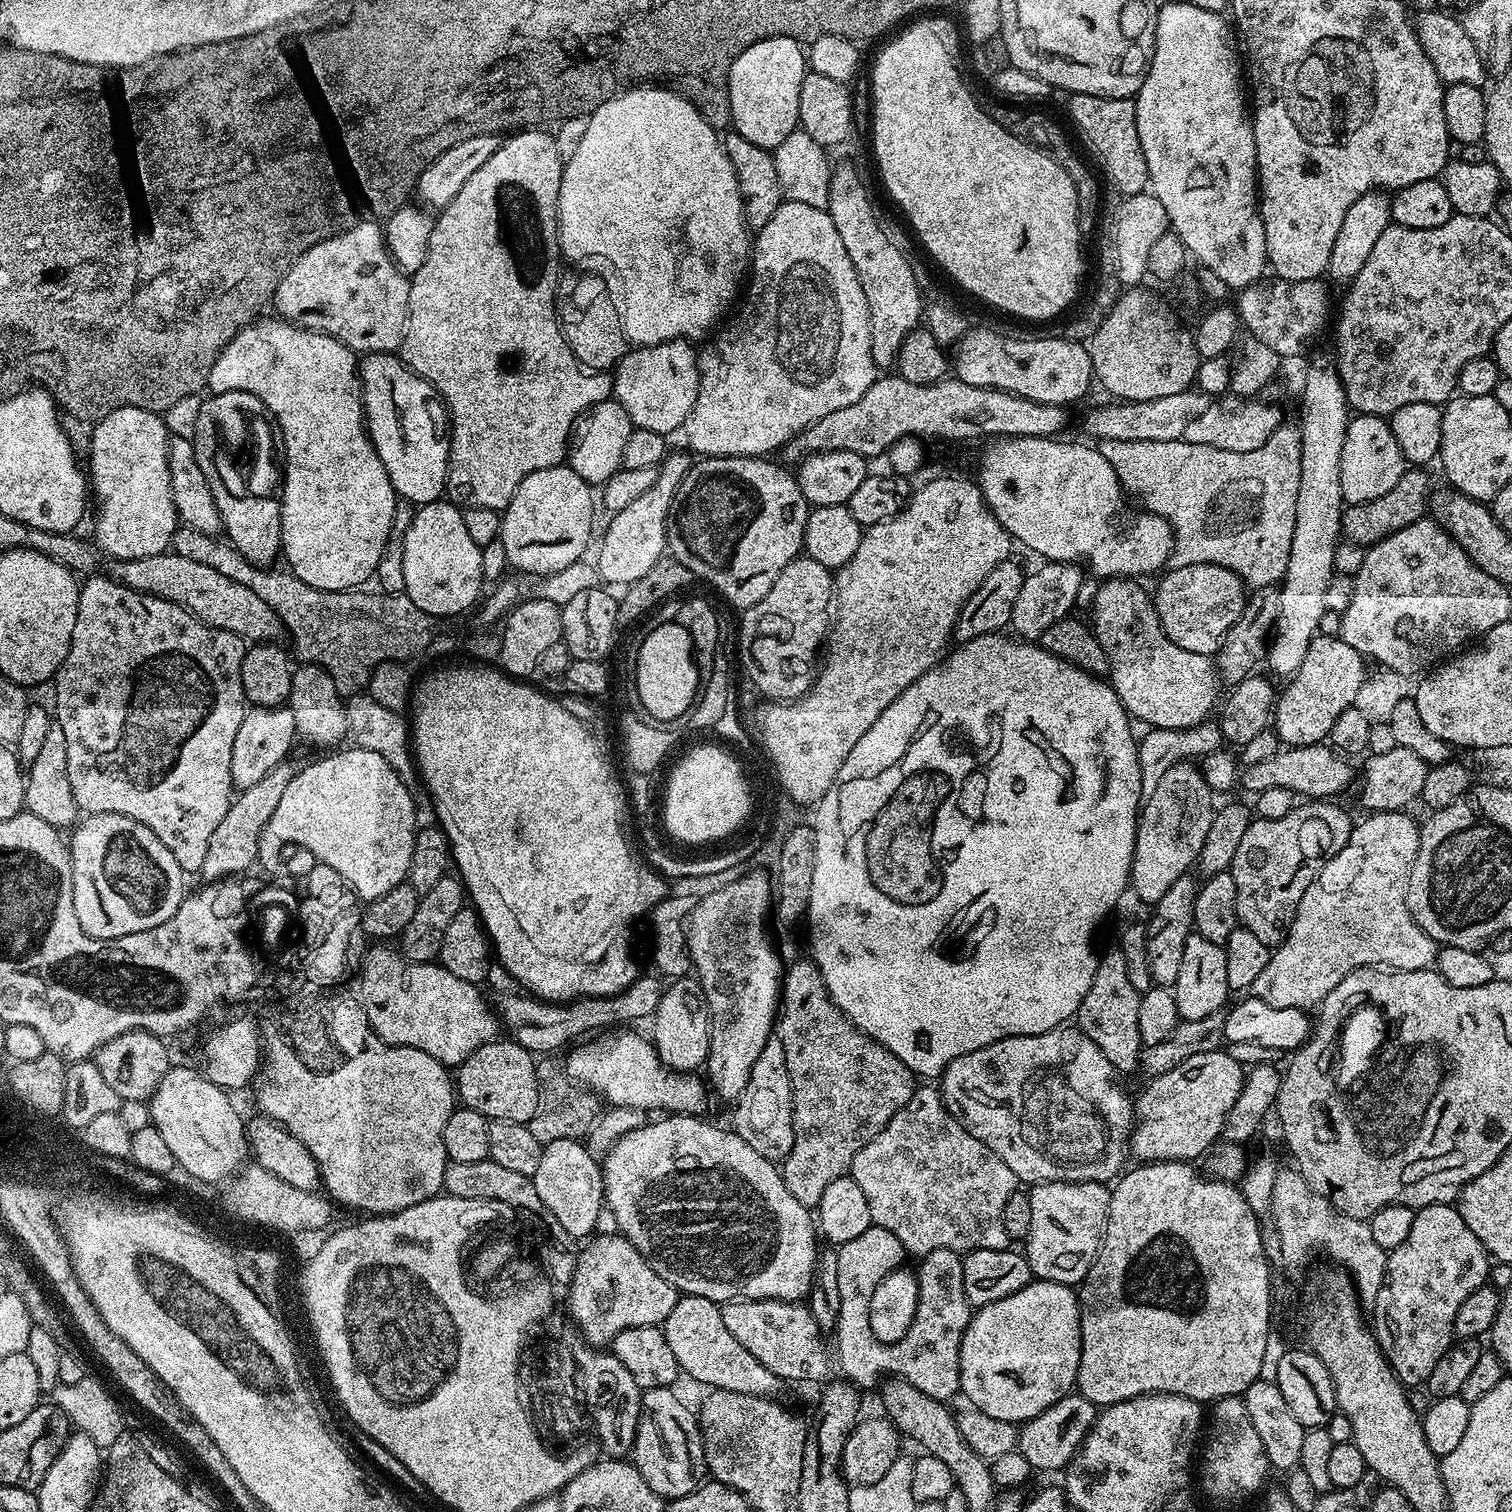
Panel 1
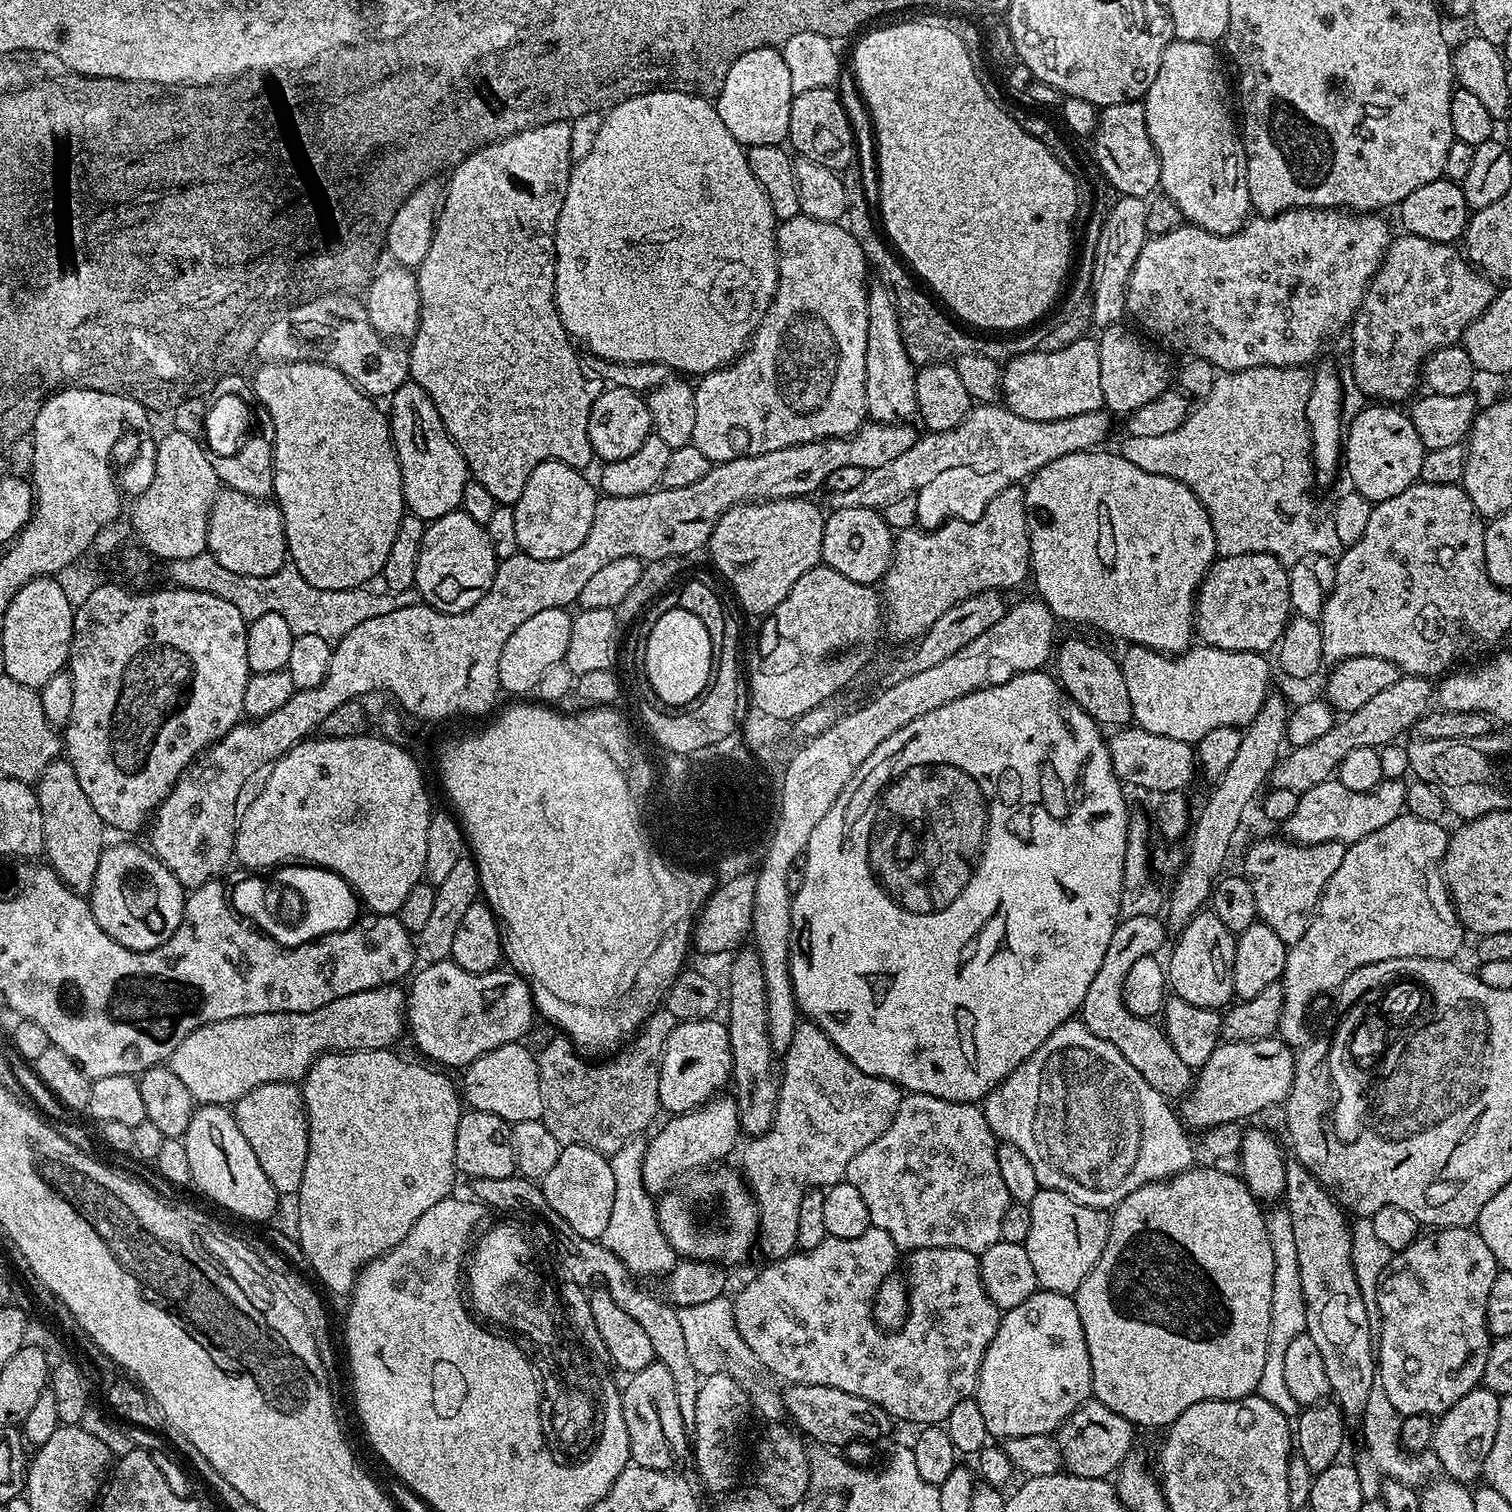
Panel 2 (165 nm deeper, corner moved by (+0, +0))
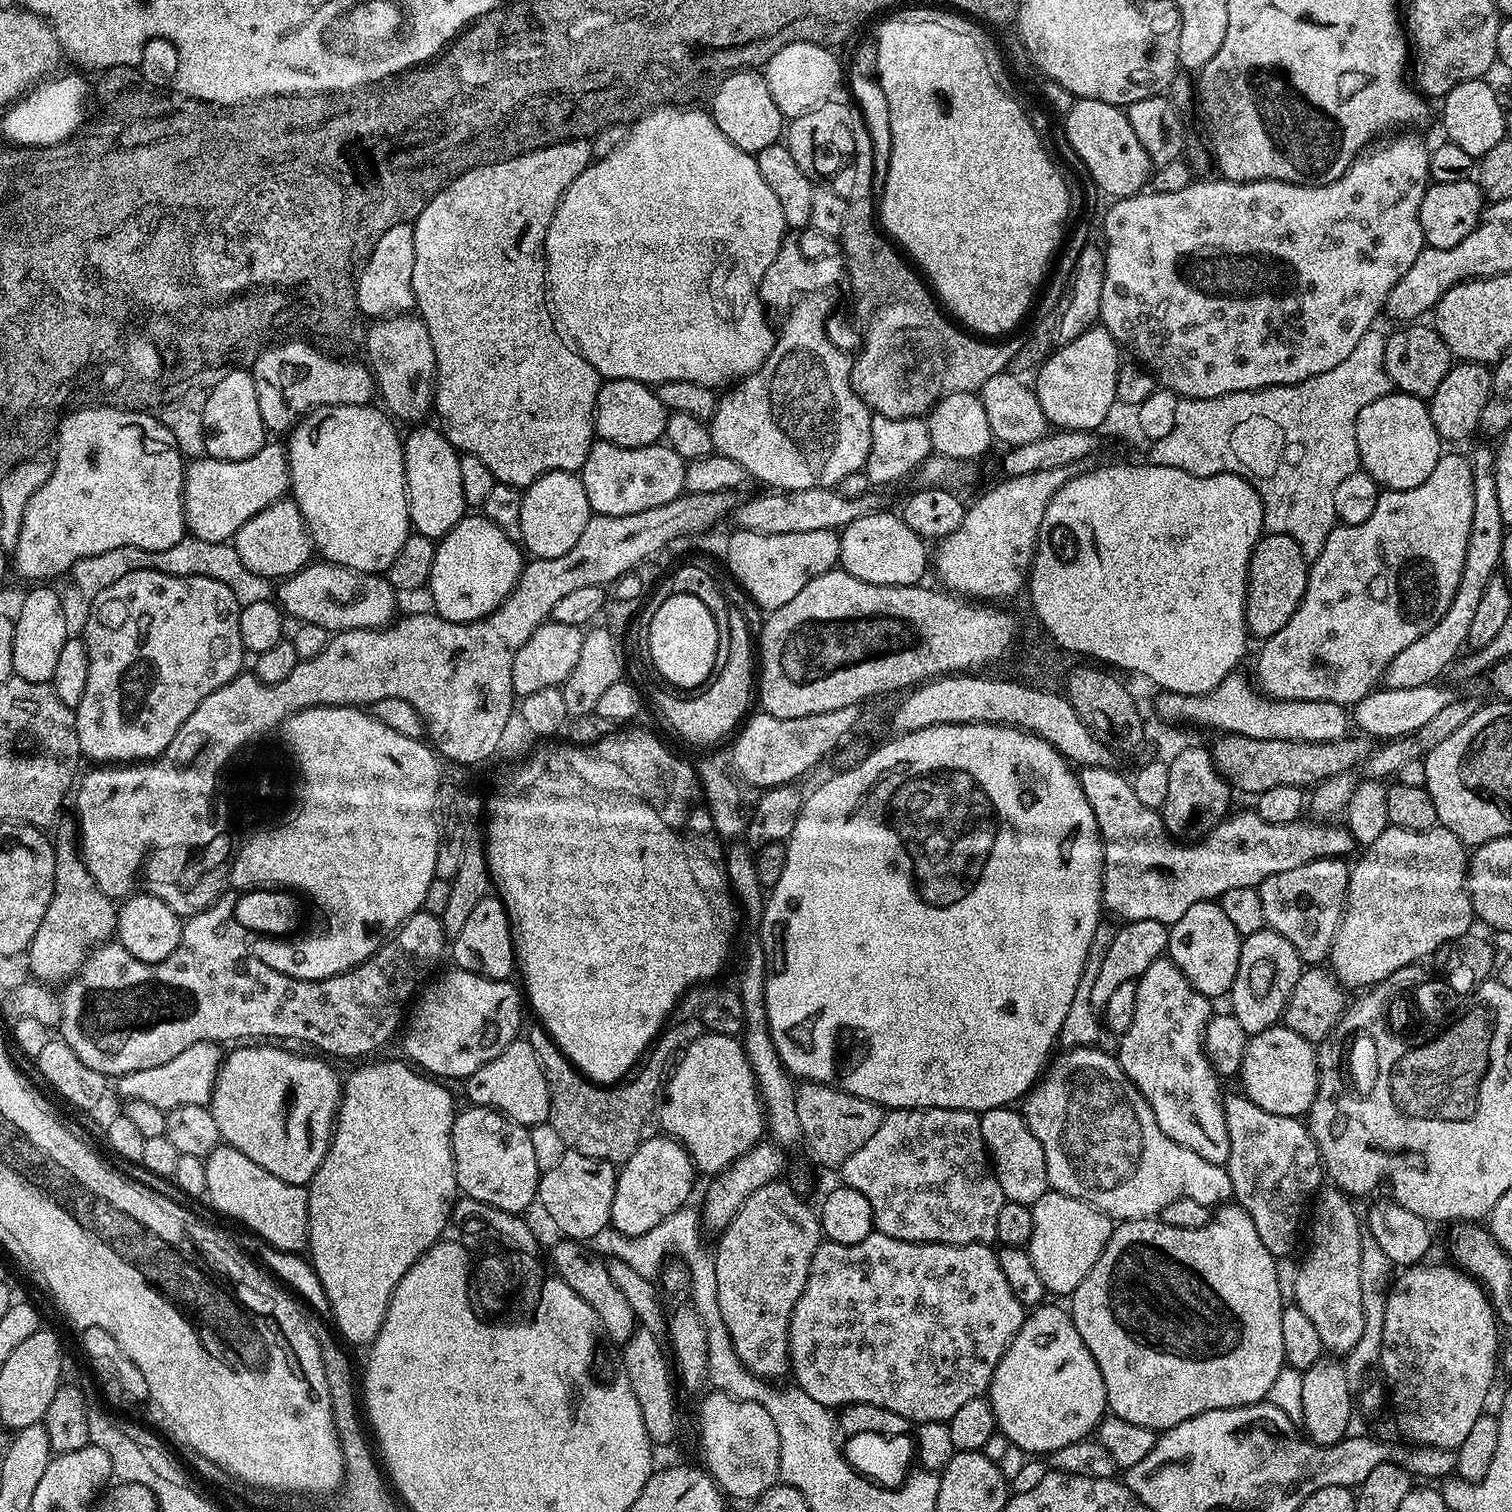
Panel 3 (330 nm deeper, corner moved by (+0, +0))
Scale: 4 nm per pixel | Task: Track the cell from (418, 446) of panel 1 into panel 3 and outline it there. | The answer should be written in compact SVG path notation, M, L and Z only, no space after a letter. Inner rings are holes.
M416 426L411 429L412 433L409 436L403 437L402 443L404 445L404 473L406 474L406 486L408 487L408 518L411 527L422 535L428 536L434 541L439 541L440 537L445 536L452 527L466 514L466 505L464 502L464 495L462 494L462 470L460 469L461 453L457 452L456 447L450 443L444 436L443 431L439 427L424 428L428 426Z

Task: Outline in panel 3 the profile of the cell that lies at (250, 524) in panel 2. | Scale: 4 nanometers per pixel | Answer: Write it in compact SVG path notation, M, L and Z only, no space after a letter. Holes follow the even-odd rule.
M291 498L274 502L266 506L266 510L254 514L254 518L250 518L250 522L236 532L234 547L238 558L242 558L242 566L255 576L265 578L292 576L305 568L314 556L312 536L295 500Z

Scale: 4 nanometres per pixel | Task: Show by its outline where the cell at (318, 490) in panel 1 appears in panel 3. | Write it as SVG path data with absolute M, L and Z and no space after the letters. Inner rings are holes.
M372 404L313 408L287 433L286 447L290 496L306 522L315 551L329 564L384 574L410 534L410 521L402 436L396 433L389 413L377 408Z

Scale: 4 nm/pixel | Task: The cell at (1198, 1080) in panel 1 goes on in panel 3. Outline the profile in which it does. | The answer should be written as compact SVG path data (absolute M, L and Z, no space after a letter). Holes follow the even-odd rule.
M1273 1026L1249 1035L1240 1063L1238 1081L1250 1102L1271 1114L1303 1117L1312 1109L1318 1090L1316 1048L1313 1041L1294 1034L1294 1030Z

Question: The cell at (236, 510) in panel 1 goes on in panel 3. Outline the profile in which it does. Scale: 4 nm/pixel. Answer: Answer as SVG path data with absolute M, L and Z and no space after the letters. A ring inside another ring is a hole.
M229 370L226 378L213 388L207 389L204 407L204 427L208 433L204 438L204 450L215 460L245 460L266 443L266 429L262 413L258 410L258 390L248 370Z

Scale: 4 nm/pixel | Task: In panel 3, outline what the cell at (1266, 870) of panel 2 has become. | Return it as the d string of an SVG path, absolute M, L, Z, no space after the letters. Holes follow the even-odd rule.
M1340 858L1311 860L1302 866L1294 866L1294 870L1272 872L1258 885L1262 898L1262 910L1266 913L1265 925L1272 931L1282 934L1290 946L1300 955L1301 961L1308 966L1320 966L1332 955L1332 943L1340 925L1340 917L1344 915L1344 902L1348 899L1349 865Z

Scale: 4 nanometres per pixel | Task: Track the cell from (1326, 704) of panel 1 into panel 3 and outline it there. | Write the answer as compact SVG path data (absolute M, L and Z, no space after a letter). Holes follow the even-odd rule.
M1491 447L1476 448L1470 452L1470 463L1474 478L1474 518L1470 518L1466 562L1462 562L1456 597L1450 602L1443 618L1430 631L1422 634L1422 638L1410 642L1410 646L1406 646L1406 650L1402 650L1402 654L1398 654L1392 659L1390 666L1386 666L1382 677L1383 687L1410 690L1414 686L1437 683L1441 679L1439 676L1443 672L1445 675L1451 669L1467 645L1474 610L1478 610L1478 602L1482 602L1482 590L1486 590L1486 582L1490 582L1490 578L1497 575L1506 526L1502 522L1502 510L1498 507L1498 490L1494 486L1495 451Z

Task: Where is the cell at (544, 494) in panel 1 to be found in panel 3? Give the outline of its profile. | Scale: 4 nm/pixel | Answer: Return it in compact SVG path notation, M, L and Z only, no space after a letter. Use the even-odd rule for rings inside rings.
M548 472L523 489L522 492L522 534L523 547L538 560L562 558L574 542L582 538L586 522L593 516L590 502L586 498L586 486L582 486L575 472Z

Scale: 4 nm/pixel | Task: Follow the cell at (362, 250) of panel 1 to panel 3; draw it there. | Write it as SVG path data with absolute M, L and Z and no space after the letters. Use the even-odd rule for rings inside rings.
M300 338L266 348L250 369L258 390L258 410L262 413L265 429L269 433L287 433L313 408L372 404L378 392L372 369L364 362L352 363L356 362L322 352Z

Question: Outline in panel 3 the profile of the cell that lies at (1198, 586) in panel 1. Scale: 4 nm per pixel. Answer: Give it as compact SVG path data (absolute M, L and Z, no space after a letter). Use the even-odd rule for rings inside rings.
M1277 532L1261 535L1248 563L1248 597L1244 607L1248 631L1253 637L1267 638L1278 634L1278 630L1290 622L1304 596L1309 567L1309 561L1294 538Z

